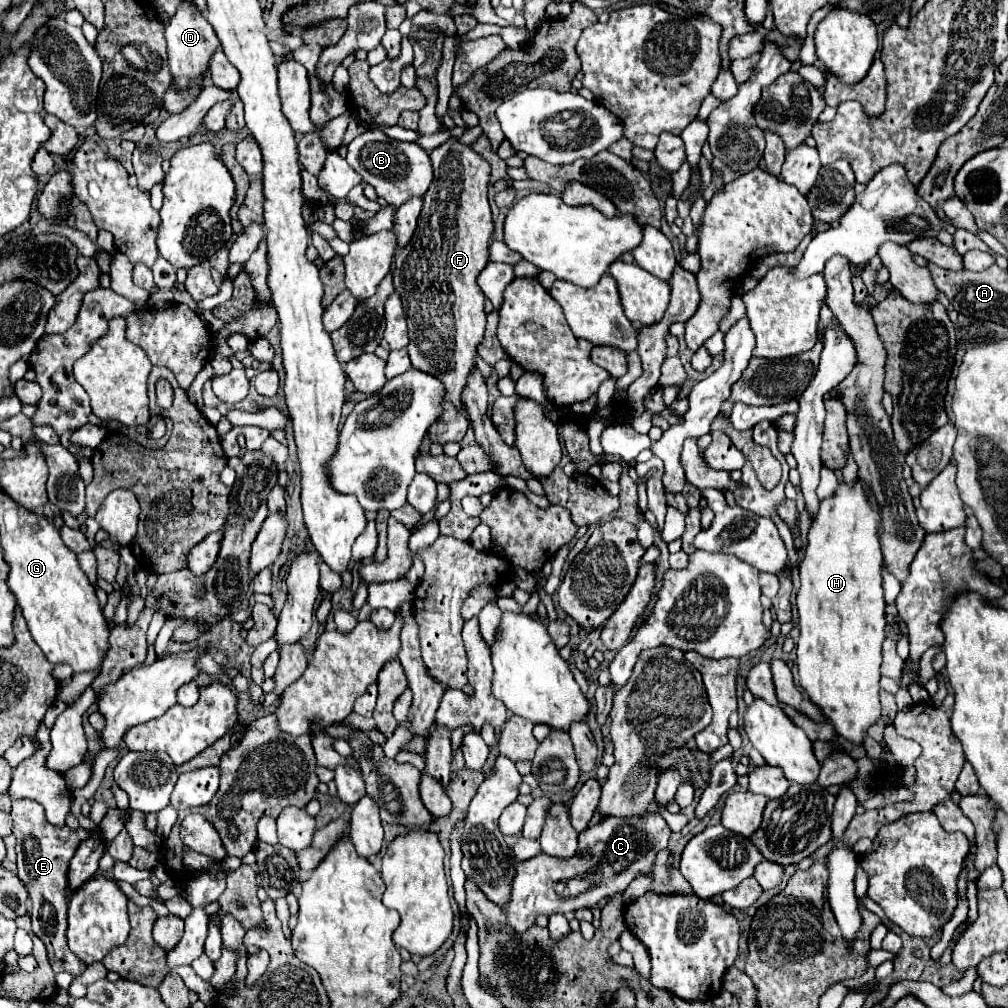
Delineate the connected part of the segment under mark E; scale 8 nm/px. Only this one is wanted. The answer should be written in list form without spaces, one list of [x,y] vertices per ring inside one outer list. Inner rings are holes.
[[[20,800],[12,802],[12,818],[16,820],[14,836],[18,840],[16,854],[18,854],[18,878],[24,882],[32,908],[32,930],[34,934],[46,944],[48,958],[52,964],[52,970],[68,972],[72,976],[80,976],[86,970],[86,962],[80,962],[80,958],[72,956],[68,950],[68,942],[64,938],[66,930],[66,904],[68,904],[68,864],[82,840],[90,837],[90,832],[84,828],[70,830],[68,826],[52,826],[44,818],[44,810],[38,802],[32,800]]]

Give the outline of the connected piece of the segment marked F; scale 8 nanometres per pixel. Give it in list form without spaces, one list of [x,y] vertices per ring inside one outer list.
[[[448,138],[446,144],[434,148],[430,152],[432,168],[434,168],[434,182],[424,196],[424,206],[418,218],[418,228],[408,242],[408,246],[394,258],[394,288],[396,294],[402,298],[404,314],[408,320],[408,354],[412,366],[436,376],[446,386],[446,400],[454,402],[462,408],[460,392],[466,384],[472,366],[476,364],[476,346],[482,340],[484,326],[486,326],[486,312],[484,312],[484,294],[476,284],[478,274],[488,264],[488,244],[492,236],[492,214],[488,204],[488,186],[490,186],[490,166],[480,154],[476,154],[468,144],[460,142],[458,138]]]

